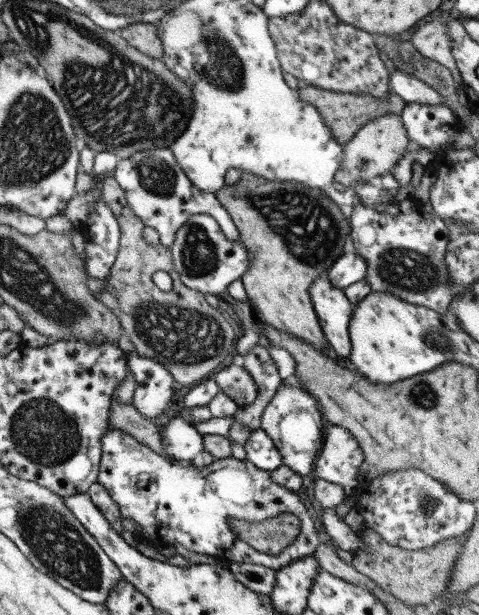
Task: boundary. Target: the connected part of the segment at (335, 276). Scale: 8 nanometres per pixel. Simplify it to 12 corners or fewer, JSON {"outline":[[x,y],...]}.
{"outline":[[347,248],[325,273],[335,288],[363,279],[365,261]]}

